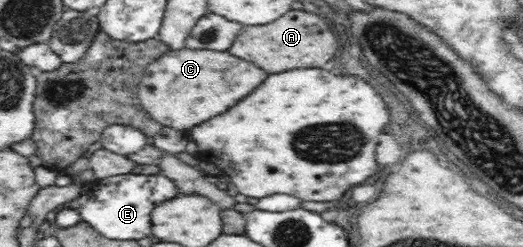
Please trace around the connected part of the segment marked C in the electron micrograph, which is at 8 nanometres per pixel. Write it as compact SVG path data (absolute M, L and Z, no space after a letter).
M191 49L169 50L157 61L145 66L137 87L142 109L161 125L187 132L204 121L227 111L231 105L249 95L267 73L249 61L229 55L227 51Z

